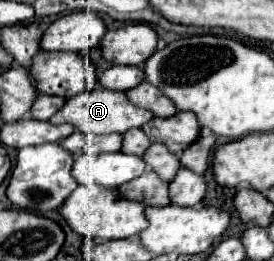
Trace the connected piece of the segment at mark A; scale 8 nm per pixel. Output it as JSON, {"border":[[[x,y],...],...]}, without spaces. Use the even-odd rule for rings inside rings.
{"border":[[[87,90],[75,98],[69,98],[63,108],[59,110],[59,114],[55,114],[55,118],[49,118],[51,124],[73,124],[77,130],[81,130],[83,134],[123,134],[131,128],[141,128],[143,124],[147,124],[153,118],[151,112],[133,106],[125,94],[121,92],[113,92],[113,90]]]}

